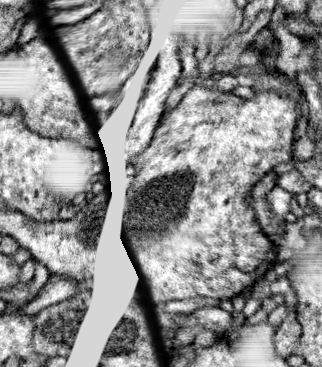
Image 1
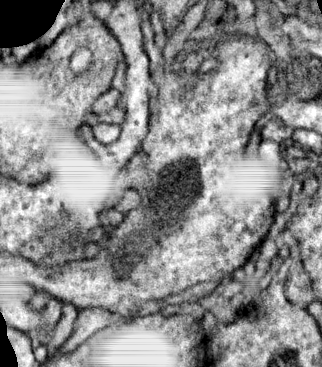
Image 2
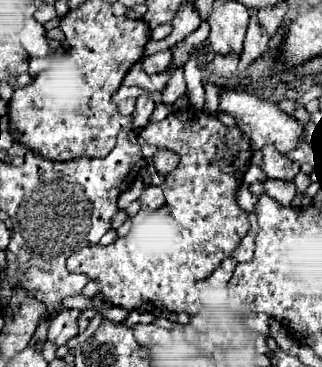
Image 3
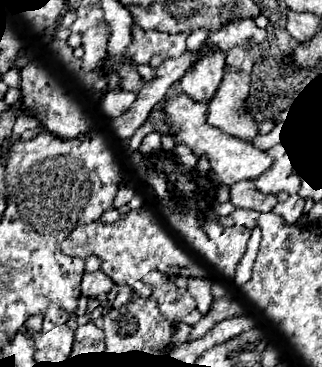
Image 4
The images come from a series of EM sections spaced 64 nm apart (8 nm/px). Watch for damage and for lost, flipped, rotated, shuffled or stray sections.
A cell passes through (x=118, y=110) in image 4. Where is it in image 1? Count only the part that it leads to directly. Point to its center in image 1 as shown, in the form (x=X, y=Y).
(x=7, y=164)

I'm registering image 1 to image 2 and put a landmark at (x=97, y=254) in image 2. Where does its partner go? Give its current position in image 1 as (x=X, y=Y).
(x=76, y=216)

